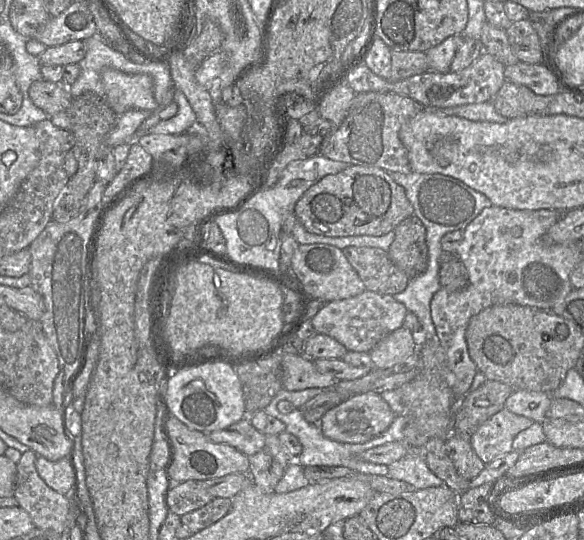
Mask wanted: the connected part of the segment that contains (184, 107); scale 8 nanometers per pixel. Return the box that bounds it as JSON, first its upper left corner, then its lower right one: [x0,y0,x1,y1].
[150,88,196,134]

